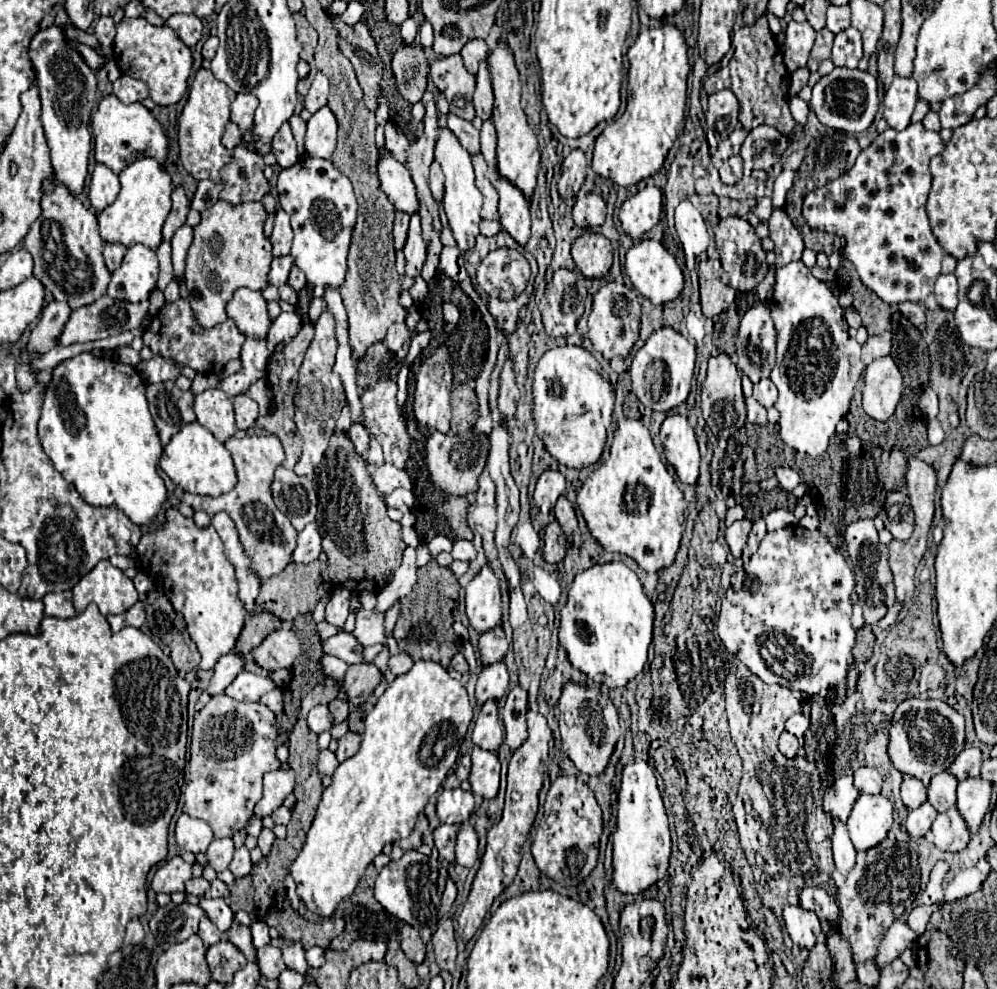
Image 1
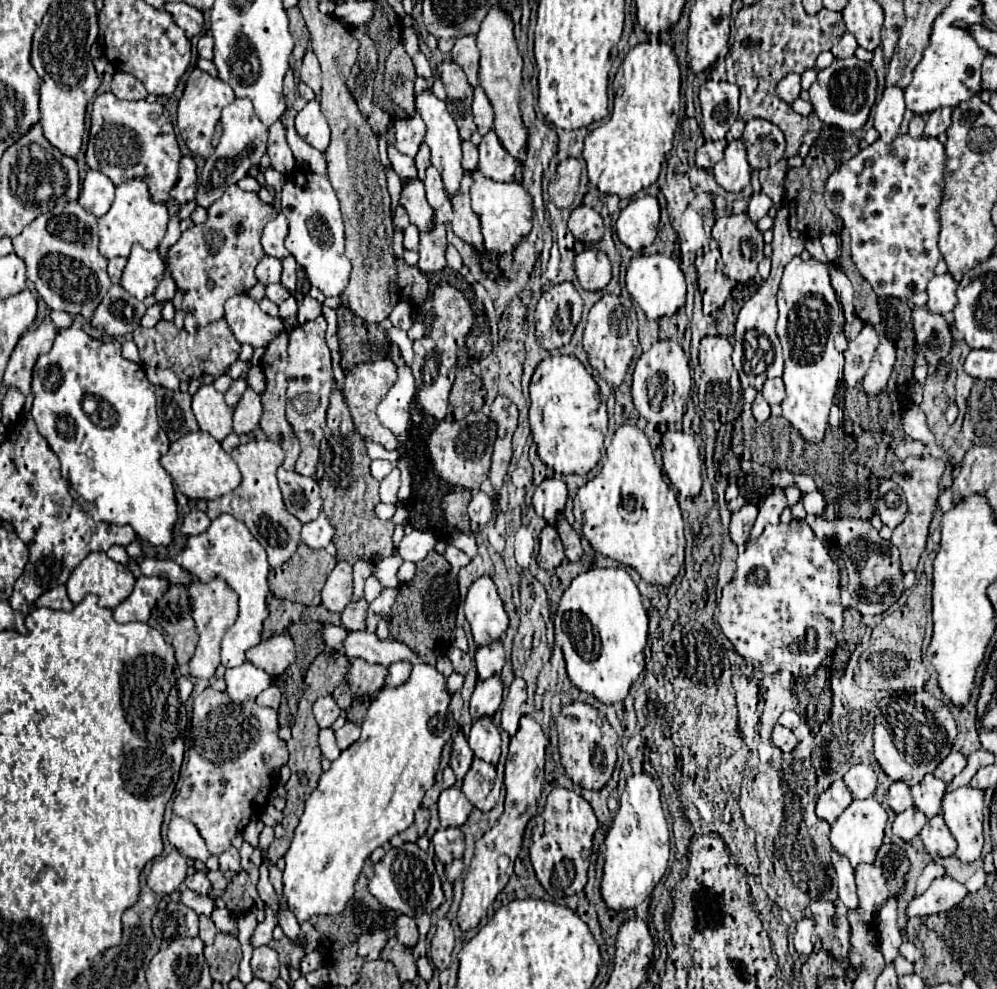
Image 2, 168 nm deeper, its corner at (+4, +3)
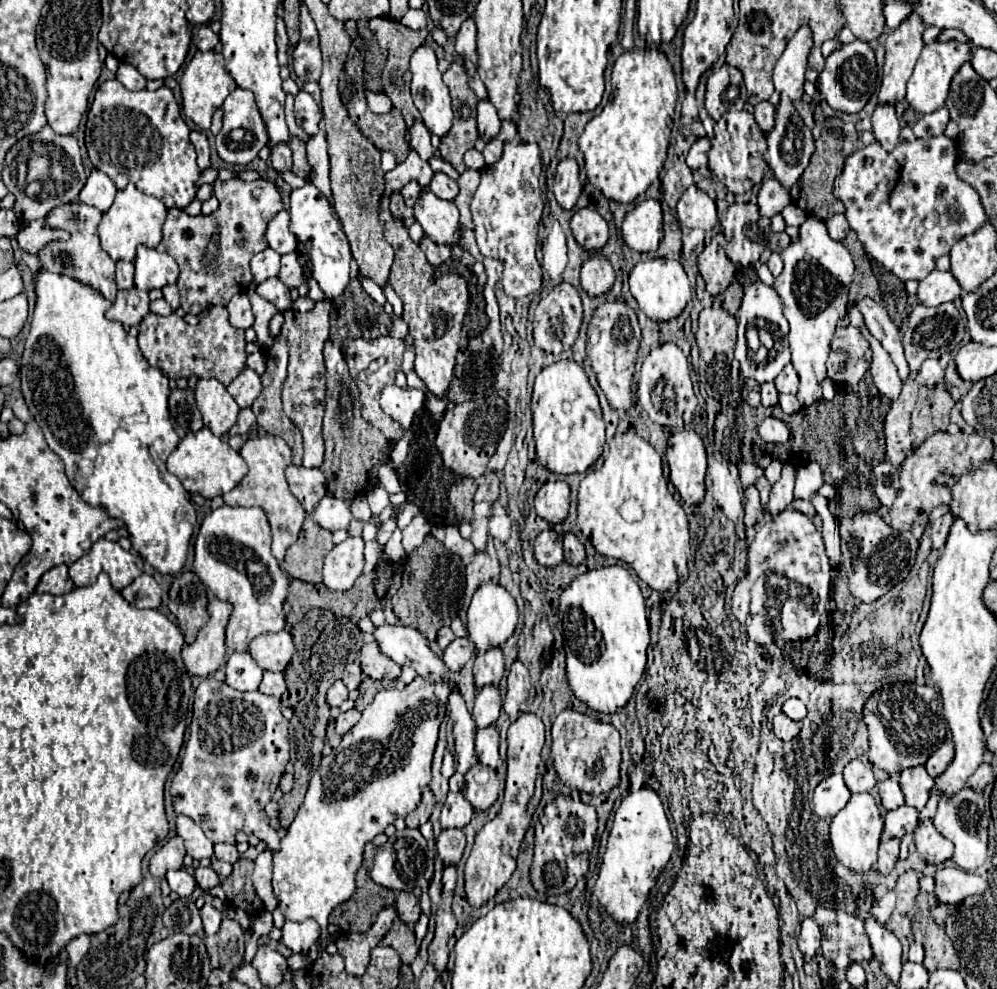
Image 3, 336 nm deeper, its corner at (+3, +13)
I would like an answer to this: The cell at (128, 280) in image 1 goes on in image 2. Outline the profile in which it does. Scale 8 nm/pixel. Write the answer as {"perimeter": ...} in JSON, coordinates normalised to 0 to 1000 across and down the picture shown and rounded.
{"perimeter":[[[135,247],[123,273],[121,289],[137,303],[143,303],[145,299],[151,299],[155,295],[161,281],[163,281],[163,265],[159,257],[149,255],[143,249]]]}

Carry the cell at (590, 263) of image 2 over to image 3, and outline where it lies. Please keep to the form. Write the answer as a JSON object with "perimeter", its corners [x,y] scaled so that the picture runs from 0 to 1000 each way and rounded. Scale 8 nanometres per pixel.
{"perimeter":[[[594,259],[590,265],[584,267],[584,291],[590,299],[604,299],[616,287],[616,271],[608,261]]]}

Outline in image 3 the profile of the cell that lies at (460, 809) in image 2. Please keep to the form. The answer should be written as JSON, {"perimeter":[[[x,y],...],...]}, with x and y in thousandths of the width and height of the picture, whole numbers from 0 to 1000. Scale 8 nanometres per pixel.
{"perimeter":[[[451,801],[445,815],[441,833],[443,837],[465,837],[473,829],[473,813],[463,805],[463,801]]]}

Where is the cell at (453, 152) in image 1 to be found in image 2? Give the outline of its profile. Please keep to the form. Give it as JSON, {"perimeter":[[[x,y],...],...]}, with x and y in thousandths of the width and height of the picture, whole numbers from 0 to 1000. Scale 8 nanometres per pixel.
{"perimeter":[[[430,91],[416,99],[416,107],[418,107],[418,113],[422,115],[422,119],[424,119],[426,127],[428,127],[426,146],[428,146],[430,152],[432,152],[432,166],[440,172],[440,176],[442,176],[442,180],[444,180],[444,186],[446,186],[448,198],[454,200],[454,198],[460,196],[460,188],[462,188],[462,182],[464,182],[464,176],[466,176],[466,172],[464,172],[464,168],[462,168],[464,154],[462,154],[462,138],[460,138],[458,125],[456,125],[456,121],[452,119],[452,115],[448,113],[446,103],[438,101]]]}

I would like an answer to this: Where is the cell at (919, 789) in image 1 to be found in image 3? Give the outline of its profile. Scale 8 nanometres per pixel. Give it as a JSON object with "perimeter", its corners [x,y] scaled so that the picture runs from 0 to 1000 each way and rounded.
{"perimeter":[[[891,787],[883,793],[883,807],[885,807],[885,815],[889,819],[897,819],[907,813],[907,805],[903,801],[903,793],[899,787]]]}

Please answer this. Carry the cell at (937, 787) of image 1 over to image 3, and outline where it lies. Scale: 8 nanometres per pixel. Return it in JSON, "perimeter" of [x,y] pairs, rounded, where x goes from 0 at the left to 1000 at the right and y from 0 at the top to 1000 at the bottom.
{"perimeter":[[[925,775],[909,777],[903,781],[903,797],[907,803],[907,811],[919,819],[925,819],[929,815],[935,793],[937,787],[933,787]]]}

